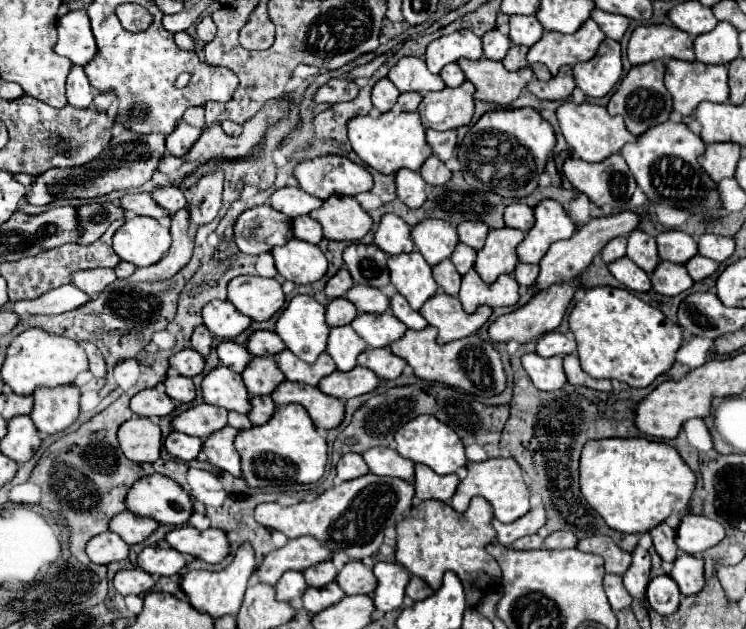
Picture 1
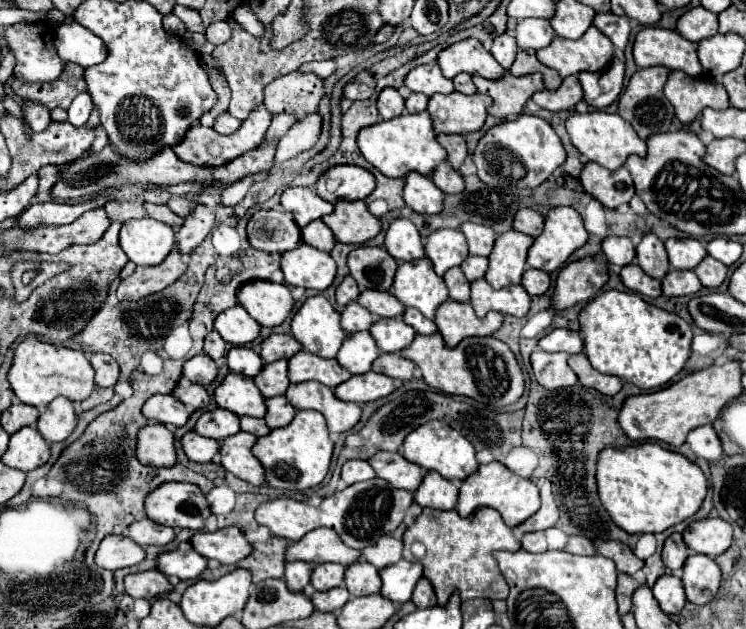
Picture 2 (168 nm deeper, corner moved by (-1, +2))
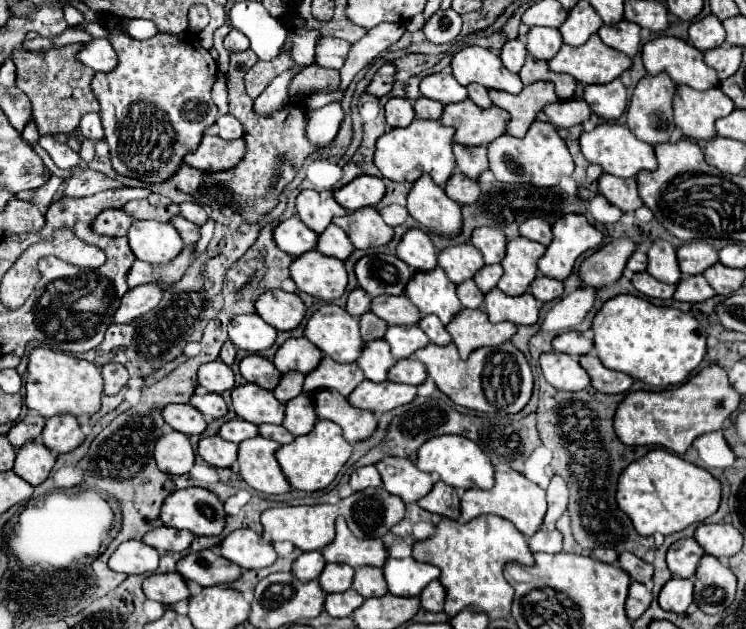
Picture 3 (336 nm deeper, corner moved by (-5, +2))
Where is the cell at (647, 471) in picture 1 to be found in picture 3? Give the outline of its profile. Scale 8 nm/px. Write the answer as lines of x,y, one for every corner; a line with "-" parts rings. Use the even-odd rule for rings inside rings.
651,450
645,458
623,470
623,478
619,478
617,504
625,514
629,514
641,536
653,536
657,532
667,536
715,514
721,502
721,490
721,482
707,470
685,462
673,452

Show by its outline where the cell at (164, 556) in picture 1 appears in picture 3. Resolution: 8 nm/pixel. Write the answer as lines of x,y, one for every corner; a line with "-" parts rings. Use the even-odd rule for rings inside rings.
219,546
187,554
179,560
177,572
201,586
227,586
241,578
241,566
223,558

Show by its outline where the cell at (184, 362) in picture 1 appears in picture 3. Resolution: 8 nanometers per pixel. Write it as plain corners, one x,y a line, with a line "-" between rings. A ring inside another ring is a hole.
219,360
207,362
199,368
199,384
209,392
223,394
225,390
231,390
235,386
235,374
227,364

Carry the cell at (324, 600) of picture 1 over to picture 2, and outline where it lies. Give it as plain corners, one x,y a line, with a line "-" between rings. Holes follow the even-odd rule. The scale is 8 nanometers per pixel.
337,586
337,588
325,590
325,592
317,592
317,590
315,590
313,596
311,596
311,602
313,602
315,610
335,612
335,610
339,610
349,598
351,598
351,594
349,594
343,586

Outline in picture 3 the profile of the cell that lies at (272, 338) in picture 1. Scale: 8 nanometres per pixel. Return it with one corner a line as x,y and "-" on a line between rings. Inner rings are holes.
289,338
275,354
275,366
281,374
297,370
301,374
309,374
321,362
321,350
311,344
307,338

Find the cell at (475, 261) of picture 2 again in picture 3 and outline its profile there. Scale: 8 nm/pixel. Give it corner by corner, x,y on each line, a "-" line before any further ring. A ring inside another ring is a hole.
495,264
495,266
485,266
483,270
479,270
479,274
475,274
473,280
479,286
479,290
487,294
489,290
493,290
497,286
501,276
503,276
503,268
501,268
501,264

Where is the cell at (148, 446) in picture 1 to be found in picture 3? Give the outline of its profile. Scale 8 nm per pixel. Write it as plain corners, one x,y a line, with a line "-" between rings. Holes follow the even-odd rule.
169,432
159,438
155,446
155,460
161,472
181,476
187,474
195,464
195,452
189,436
181,432

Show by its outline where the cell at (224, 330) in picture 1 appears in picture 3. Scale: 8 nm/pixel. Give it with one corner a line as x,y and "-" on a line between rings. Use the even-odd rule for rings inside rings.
243,314
231,320
229,338
237,348
259,354
275,344
277,330
269,326
259,314

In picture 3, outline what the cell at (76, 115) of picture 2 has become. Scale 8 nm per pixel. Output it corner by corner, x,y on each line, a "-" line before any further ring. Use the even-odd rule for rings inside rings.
95,112
85,114
85,116
81,118
79,130
81,130
81,136
83,136
83,138
89,138
89,140
103,140
101,118
99,118
99,114
95,114

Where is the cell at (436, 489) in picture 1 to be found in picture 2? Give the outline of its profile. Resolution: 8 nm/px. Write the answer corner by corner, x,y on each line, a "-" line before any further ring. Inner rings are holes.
429,470
415,492
415,502
423,508
429,506
439,510
453,510
457,504
457,492
459,488
451,480
445,480
439,472

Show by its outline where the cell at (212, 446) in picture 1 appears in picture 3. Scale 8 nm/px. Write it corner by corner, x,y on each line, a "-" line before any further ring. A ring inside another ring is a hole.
261,436
239,444
239,472
251,488
265,494
285,494
291,490
291,484
283,476
275,458
279,448
279,442
271,442

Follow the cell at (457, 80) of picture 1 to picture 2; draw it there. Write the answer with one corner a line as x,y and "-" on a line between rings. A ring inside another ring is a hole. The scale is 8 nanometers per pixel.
467,72
457,74
453,78
453,84
455,84
455,90
457,92
463,92
463,94
475,94
477,92
477,88
475,88
475,84
471,80
471,74
467,74

